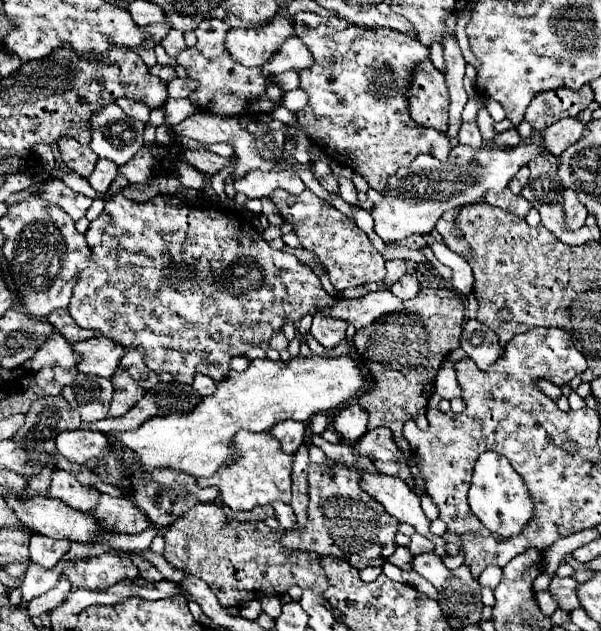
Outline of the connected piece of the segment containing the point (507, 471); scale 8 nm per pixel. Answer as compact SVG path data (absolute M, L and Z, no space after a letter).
M482 453L474 465L474 477L468 489L468 505L472 513L494 533L510 537L518 535L532 515L532 497L520 475L498 453Z

